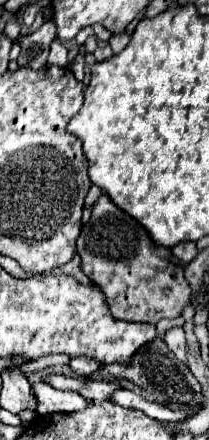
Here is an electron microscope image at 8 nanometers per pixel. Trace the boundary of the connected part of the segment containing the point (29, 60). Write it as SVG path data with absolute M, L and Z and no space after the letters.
M45 20L43 26L27 36L21 36L21 54L17 58L19 66L29 66L29 68L43 68L47 66L47 54L49 54L49 44L57 38L55 24L53 20Z

